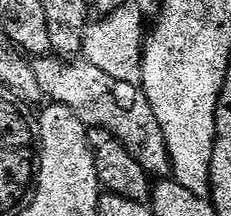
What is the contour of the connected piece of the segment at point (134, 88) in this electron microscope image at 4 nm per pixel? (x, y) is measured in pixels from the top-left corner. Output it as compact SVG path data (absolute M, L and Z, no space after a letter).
M40 57L35 60L34 66L38 85L51 102L63 103L87 128L106 129L106 133L113 135L149 176L162 180L172 175L166 137L162 137L162 125L158 125L158 117L154 117L154 109L150 109L150 101L146 101L143 87L118 81L83 57L71 61L60 57Z

